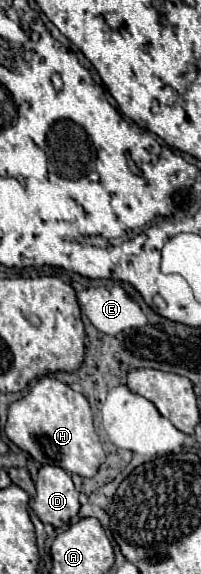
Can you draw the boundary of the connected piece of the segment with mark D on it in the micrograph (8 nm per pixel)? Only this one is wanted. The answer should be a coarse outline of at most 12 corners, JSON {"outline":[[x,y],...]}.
{"outline":[[61,467],[39,469],[33,511],[55,529],[77,517],[79,491]]}

